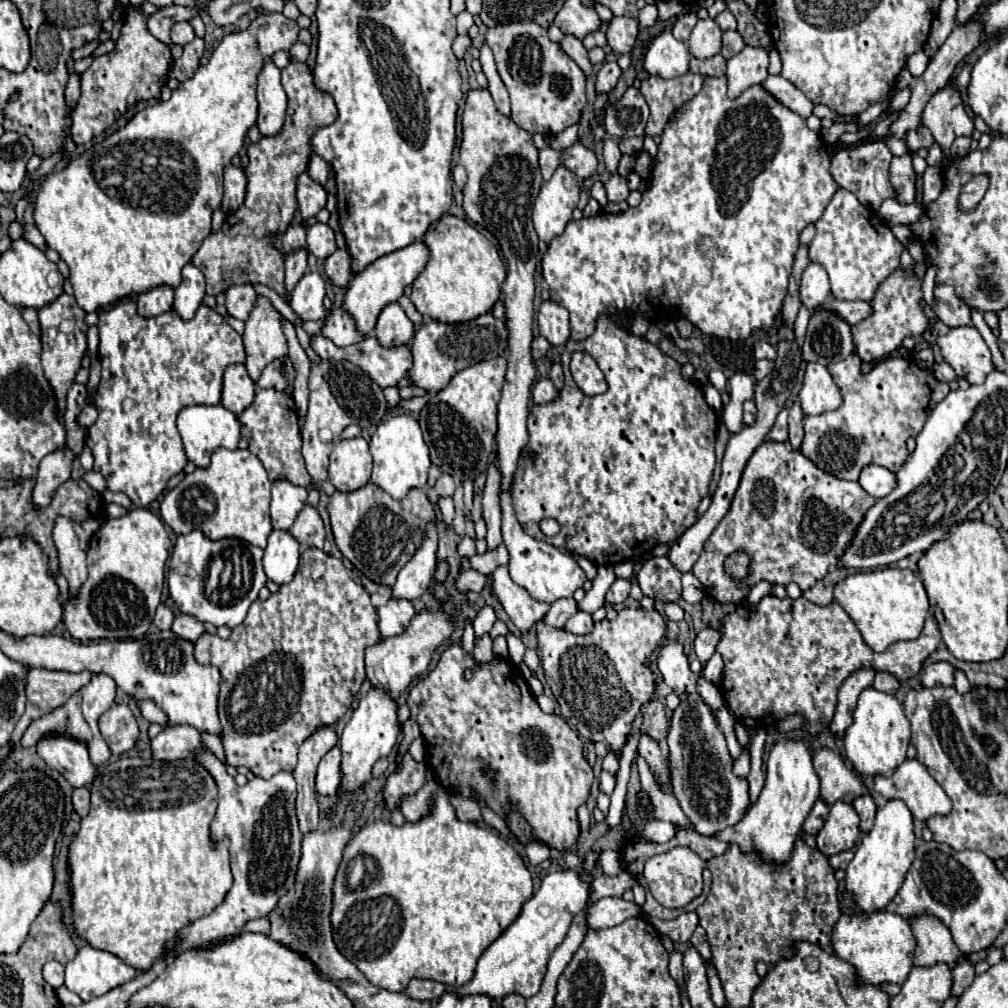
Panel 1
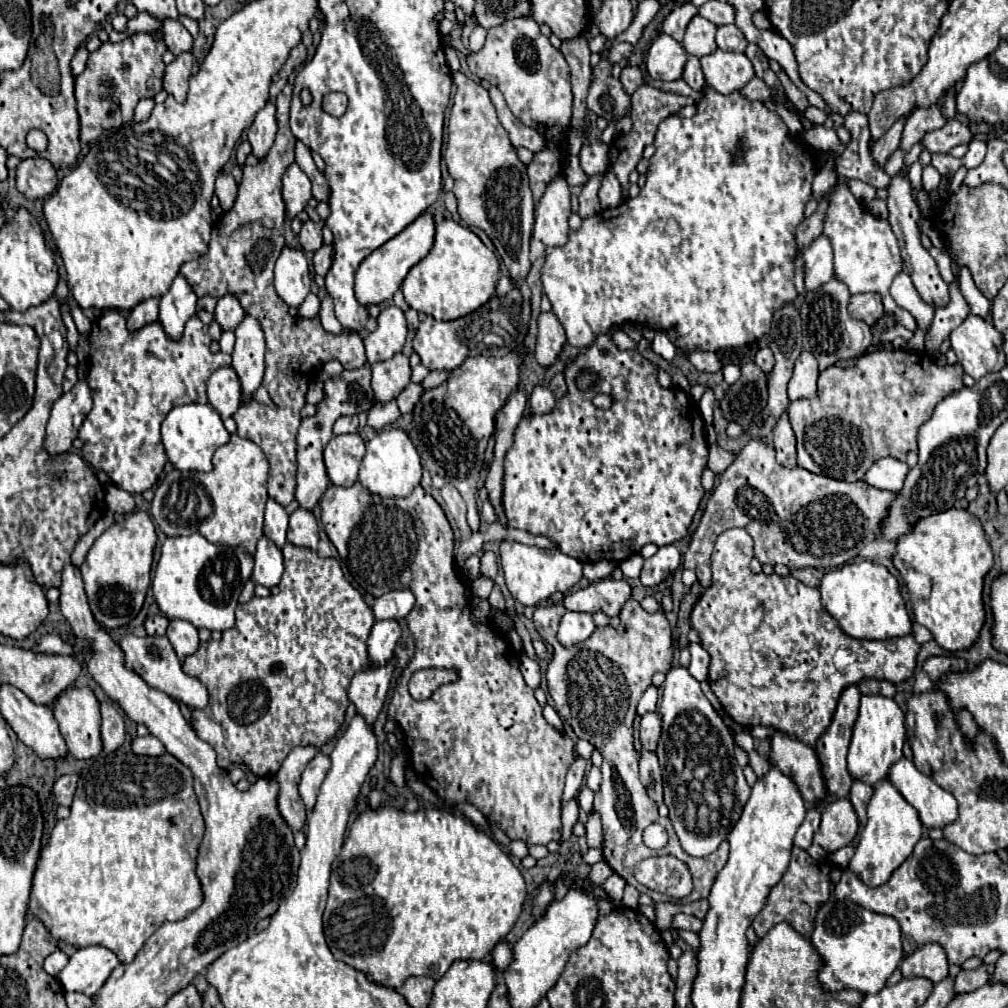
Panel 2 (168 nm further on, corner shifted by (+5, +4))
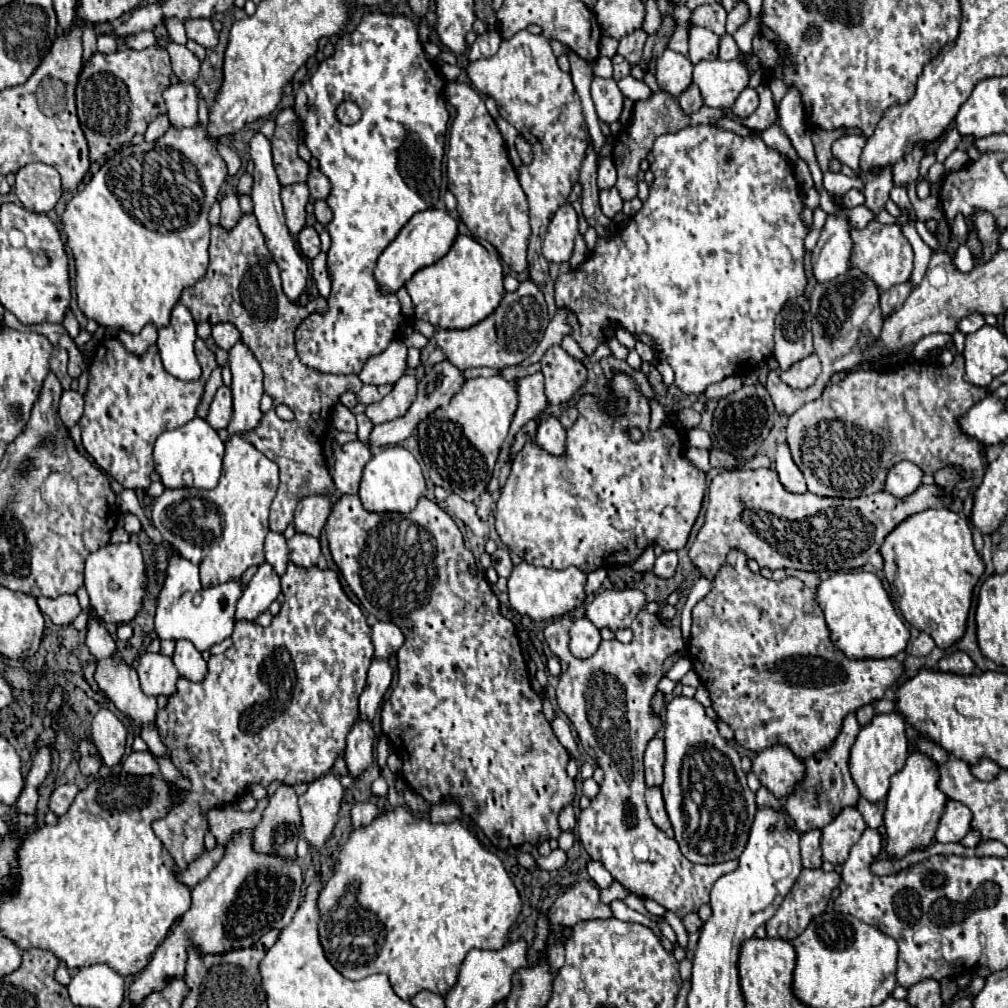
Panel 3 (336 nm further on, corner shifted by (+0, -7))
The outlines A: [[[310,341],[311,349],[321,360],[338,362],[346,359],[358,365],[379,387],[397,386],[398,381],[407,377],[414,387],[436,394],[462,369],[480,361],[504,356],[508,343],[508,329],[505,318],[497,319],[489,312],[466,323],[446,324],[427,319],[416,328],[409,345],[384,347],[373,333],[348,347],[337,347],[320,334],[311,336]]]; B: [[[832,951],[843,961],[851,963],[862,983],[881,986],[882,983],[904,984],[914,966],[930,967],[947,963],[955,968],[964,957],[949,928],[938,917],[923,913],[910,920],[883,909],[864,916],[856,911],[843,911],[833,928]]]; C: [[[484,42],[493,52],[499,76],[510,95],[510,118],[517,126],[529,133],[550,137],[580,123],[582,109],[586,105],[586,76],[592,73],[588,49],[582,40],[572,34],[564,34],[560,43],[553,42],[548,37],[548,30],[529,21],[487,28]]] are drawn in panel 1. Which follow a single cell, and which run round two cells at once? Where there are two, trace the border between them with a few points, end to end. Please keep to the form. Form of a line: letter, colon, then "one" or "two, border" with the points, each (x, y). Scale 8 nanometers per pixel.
A: two, border (409, 345), (412, 364), (405, 374), (406, 376)
B: two, border (910, 920), (910, 929), (915, 942), (912, 958), (914, 965)
C: two, border (560, 43), (562, 50), (580, 68), (585, 76)

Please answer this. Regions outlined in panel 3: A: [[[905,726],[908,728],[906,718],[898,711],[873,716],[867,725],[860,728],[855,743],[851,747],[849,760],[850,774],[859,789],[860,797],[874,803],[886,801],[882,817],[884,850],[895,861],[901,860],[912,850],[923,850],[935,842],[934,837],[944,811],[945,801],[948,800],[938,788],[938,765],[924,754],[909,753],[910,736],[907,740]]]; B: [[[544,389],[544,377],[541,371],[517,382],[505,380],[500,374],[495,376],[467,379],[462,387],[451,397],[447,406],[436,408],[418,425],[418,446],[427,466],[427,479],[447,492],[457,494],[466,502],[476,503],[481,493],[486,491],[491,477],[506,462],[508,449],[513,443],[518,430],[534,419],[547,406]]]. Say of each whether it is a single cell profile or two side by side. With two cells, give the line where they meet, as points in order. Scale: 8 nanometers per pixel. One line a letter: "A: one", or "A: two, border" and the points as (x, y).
A: two, border (909, 753), (902, 767), (889, 779), (889, 787), (885, 799)
B: two, border (516, 382), (515, 388), (518, 402), (508, 428), (508, 433), (495, 462), (496, 469)

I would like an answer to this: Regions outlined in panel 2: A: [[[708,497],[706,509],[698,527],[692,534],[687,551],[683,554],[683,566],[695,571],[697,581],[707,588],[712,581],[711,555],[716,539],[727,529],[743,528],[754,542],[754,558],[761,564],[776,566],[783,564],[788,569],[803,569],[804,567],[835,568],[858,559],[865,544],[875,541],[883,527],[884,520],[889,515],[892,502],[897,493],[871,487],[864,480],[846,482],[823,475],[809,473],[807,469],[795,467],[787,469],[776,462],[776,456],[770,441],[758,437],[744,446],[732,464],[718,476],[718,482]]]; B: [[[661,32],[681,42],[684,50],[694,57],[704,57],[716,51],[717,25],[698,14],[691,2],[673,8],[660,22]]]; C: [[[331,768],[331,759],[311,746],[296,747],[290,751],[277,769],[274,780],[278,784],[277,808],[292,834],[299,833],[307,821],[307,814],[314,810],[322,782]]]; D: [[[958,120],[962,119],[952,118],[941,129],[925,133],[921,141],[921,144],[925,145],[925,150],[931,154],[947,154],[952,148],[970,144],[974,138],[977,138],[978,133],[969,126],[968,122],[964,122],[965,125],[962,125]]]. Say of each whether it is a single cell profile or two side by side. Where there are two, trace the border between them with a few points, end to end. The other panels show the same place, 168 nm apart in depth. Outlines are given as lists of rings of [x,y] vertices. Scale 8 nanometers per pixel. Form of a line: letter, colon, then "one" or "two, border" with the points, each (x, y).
A: one
B: two, border (697, 14), (687, 23), (682, 41)
C: two, border (318, 749), (303, 769), (298, 783), (299, 797), (307, 813)
D: one

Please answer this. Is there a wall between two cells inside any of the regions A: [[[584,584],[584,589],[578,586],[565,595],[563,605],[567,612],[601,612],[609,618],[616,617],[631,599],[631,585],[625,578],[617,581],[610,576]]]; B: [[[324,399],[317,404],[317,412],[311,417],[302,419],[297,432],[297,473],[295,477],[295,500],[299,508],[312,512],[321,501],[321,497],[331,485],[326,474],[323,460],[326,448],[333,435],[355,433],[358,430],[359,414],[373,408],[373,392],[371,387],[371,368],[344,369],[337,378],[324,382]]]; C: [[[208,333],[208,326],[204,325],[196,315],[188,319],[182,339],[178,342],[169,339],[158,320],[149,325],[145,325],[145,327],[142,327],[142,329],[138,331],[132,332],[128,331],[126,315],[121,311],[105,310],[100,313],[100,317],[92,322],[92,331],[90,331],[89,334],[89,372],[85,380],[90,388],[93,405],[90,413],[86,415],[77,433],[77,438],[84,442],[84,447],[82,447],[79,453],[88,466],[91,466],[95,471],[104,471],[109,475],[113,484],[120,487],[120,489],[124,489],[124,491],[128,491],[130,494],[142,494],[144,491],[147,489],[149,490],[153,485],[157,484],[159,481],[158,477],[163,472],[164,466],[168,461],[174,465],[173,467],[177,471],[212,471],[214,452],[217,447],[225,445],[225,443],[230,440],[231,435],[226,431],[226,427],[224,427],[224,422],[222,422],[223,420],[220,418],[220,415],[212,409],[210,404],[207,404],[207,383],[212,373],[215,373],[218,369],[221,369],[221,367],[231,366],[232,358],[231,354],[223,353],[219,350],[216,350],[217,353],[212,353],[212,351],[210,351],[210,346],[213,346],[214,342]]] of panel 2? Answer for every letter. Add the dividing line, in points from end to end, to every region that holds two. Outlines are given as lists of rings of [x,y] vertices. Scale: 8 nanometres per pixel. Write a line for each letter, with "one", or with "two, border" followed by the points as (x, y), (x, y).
A: one
B: two, border (358, 415), (354, 413), (340, 416), (332, 425), (333, 434)
C: two, border (206, 404), (180, 404), (165, 415), (160, 424), (160, 439), (168, 460)

